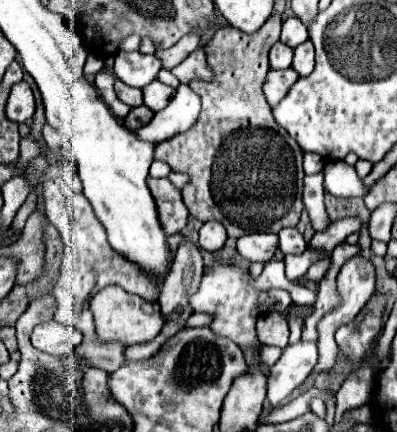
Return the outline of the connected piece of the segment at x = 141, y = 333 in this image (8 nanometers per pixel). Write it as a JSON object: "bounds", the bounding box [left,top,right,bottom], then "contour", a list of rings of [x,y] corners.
{"bounds":[90,286,164,346],"contour":[[[106,286],[104,290],[100,290],[90,300],[90,310],[94,314],[98,340],[102,340],[102,342],[118,340],[126,346],[150,342],[164,326],[164,314],[162,314],[158,302],[148,302],[136,294],[128,294],[120,286]]]}

